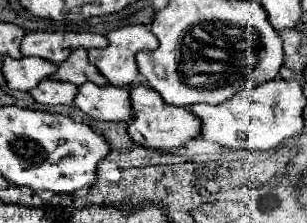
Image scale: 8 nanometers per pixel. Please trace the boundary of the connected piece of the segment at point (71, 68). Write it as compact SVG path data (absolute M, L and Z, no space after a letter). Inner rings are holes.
M79 49L79 51L73 51L67 59L67 63L61 63L57 73L53 75L55 81L69 81L77 87L81 87L85 81L91 81L99 87L107 85L107 81L103 79L103 75L97 71L97 67L93 67L87 59L87 51L85 49Z

